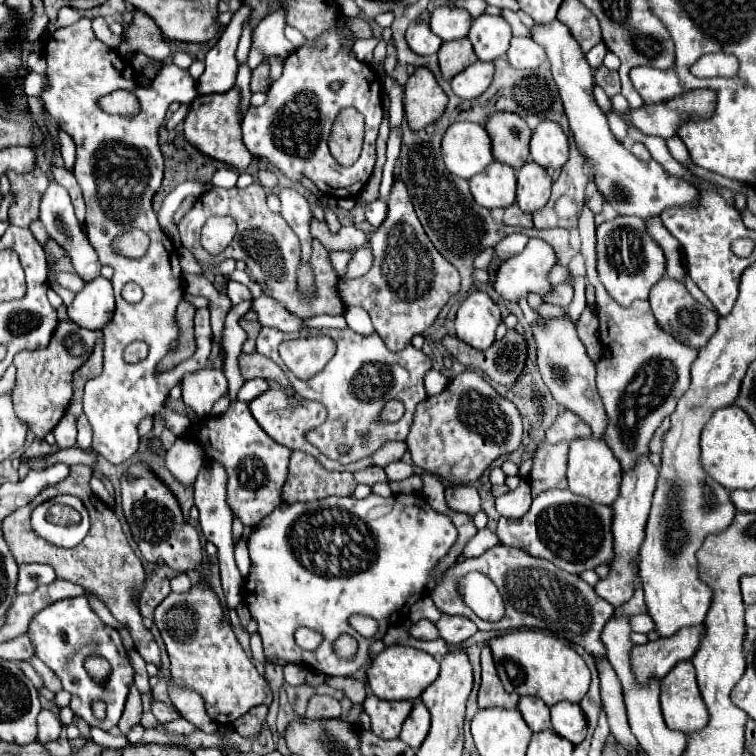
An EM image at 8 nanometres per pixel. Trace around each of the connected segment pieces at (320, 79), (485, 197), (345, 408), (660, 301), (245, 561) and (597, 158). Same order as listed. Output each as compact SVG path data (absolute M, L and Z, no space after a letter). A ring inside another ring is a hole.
M343 28L325 32L321 42L327 44L323 50L297 48L295 52L291 52L291 56L283 64L283 76L275 84L271 84L267 92L267 102L259 108L247 110L243 118L245 146L249 148L249 152L253 152L255 158L263 156L271 164L281 168L293 182L299 182L301 176L307 176L323 194L333 198L347 198L359 194L373 174L375 138L383 120L383 88L375 70L349 54L347 32ZM331 82L343 84L339 92L333 92L329 88ZM349 106L357 108L363 114L365 138L361 158L351 168L343 168L331 156L327 138L339 110Z
M493 162L481 176L469 180L475 202L483 208L509 208L515 202L515 172L511 166Z
M327 328L319 330L319 334L333 336L337 342L337 352L331 362L311 380L299 380L289 370L285 370L293 390L307 400L317 400L325 404L329 416L325 424L307 432L307 440L319 448L327 458L337 460L341 464L351 464L365 456L371 456L377 448L381 448L389 440L405 440L413 422L415 406L425 400L423 376L431 370L431 360L421 350L407 346L401 352L391 352L385 348L383 340L377 334L359 336L351 328ZM401 400L405 406L405 414L395 424L377 424L377 414L383 410L385 402ZM347 444L351 448L349 454L339 456L337 448Z
M663 276L661 282L657 282L651 288L649 304L651 304L651 310L653 310L657 324L661 324L661 328L665 328L665 332L675 336L675 340L681 340L681 344L689 344L691 348L701 350L709 342L709 338L717 332L719 314L713 310L707 310L703 304L699 304L687 292L685 284L681 284L677 280L669 280L667 276Z
M245 536L237 538L237 542L235 542L235 560L241 570L241 576L245 578L249 574L249 552L247 552L247 538Z
M553 20L549 24L535 24L531 28L531 38L537 44L541 44L547 52L553 80L559 88L571 132L575 134L577 146L583 152L583 156L593 160L595 186L613 206L613 210L619 214L651 218L659 216L665 208L671 206L695 206L699 198L695 186L691 186L683 178L667 174L665 168L655 160L643 162L635 158L623 144L615 140L615 136L609 130L605 114L601 112L601 108L597 108L597 102L593 100L593 72L569 28L559 20Z

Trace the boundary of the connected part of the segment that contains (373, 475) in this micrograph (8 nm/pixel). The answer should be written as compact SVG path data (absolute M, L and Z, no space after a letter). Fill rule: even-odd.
M369 466L369 468L365 468L365 470L355 472L355 480L361 482L361 484L373 486L375 482L387 482L387 476L385 476L385 470L383 470L383 468L379 468L379 466Z

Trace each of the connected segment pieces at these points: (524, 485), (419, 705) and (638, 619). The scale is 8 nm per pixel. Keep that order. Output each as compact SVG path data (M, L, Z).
M521 480L519 488L513 492L507 492L499 496L497 500L497 512L505 518L523 518L531 506L531 492L529 492L529 482Z
M415 700L411 714L403 722L403 730L399 738L417 750L423 744L427 732L429 732L429 710L421 700Z
M647 614L631 616L631 618L629 618L629 624L631 624L631 630L633 630L633 632L641 632L641 634L647 634L647 632L653 630L653 620L651 620Z

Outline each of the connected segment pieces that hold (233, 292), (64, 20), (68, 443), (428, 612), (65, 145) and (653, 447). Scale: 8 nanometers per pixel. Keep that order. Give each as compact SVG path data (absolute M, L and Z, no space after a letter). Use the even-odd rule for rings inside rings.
M229 282L229 286L227 286L227 296L231 298L233 304L241 304L241 302L245 302L245 300L253 300L251 290L249 290L245 284L239 284L239 282Z
M61 8L61 12L59 12L59 18L57 18L57 22L53 22L53 24L49 24L49 32L53 34L57 28L63 28L63 26L69 26L69 24L73 24L73 22L77 22L77 20L81 20L83 18L83 14L81 14L81 10L75 10L75 8Z
M69 412L59 420L57 428L53 430L53 436L55 436L59 448L73 448L75 446L77 428L75 428L75 418L69 416Z
M423 596L413 608L411 608L411 622L419 622L419 620L431 620L437 622L441 618L441 612L437 612L437 608L431 604L429 596Z
M57 130L57 144L59 144L59 152L65 160L65 168L73 170L73 162L75 162L75 142L71 140L69 134L65 134L63 130Z
M662 423L656 430L650 444L649 449L651 453L661 454L662 452L662 436L667 429L667 423Z

